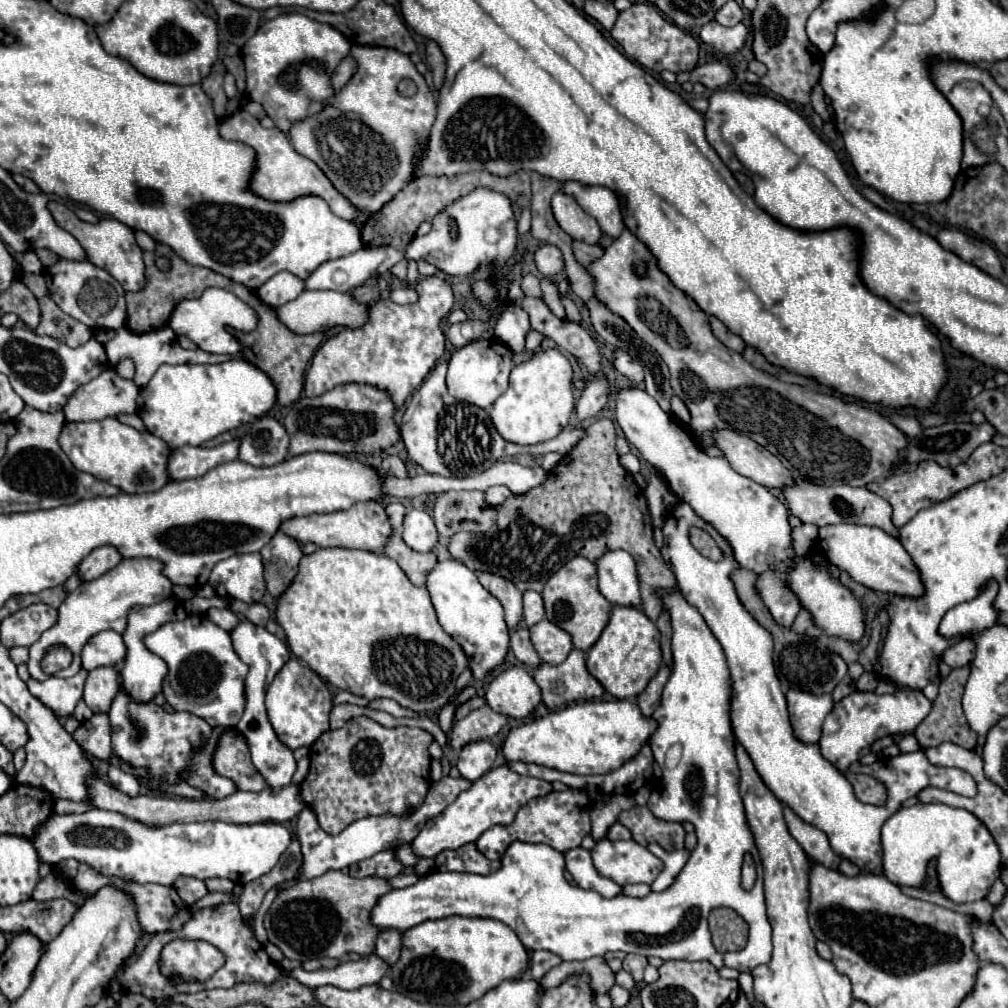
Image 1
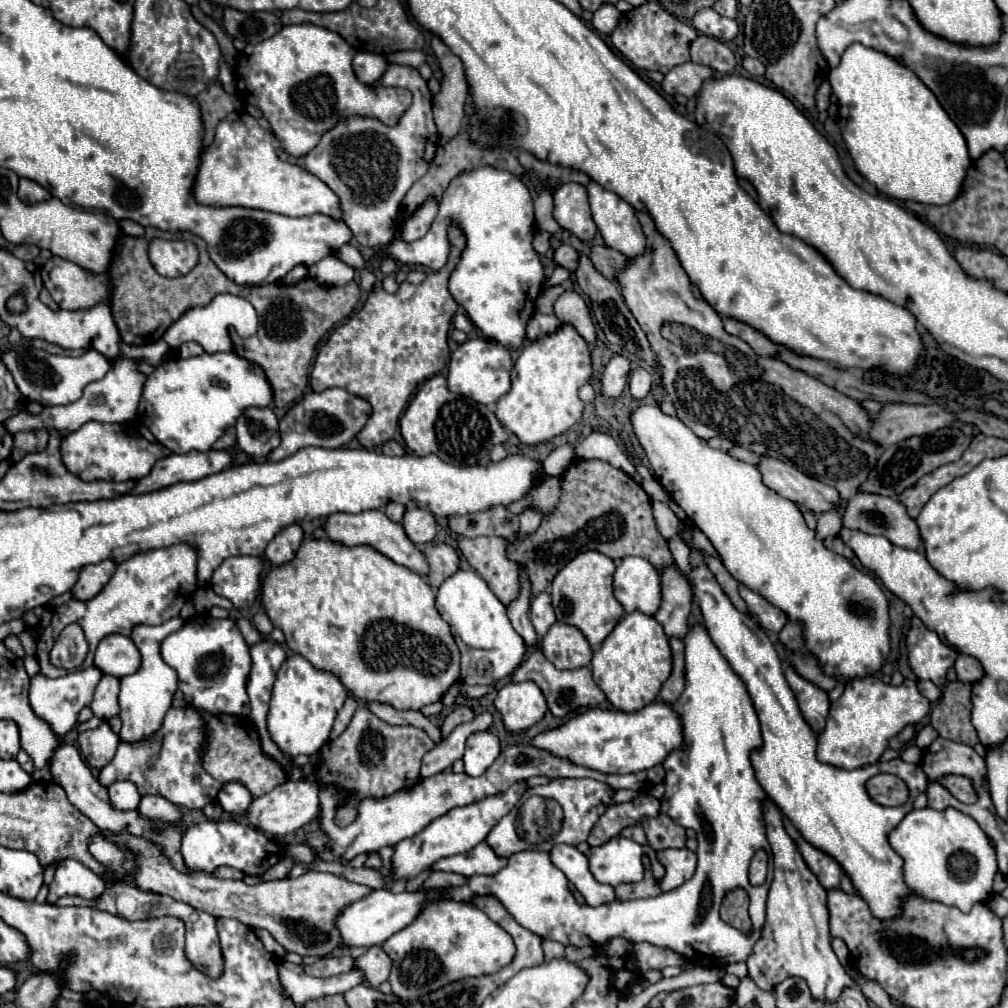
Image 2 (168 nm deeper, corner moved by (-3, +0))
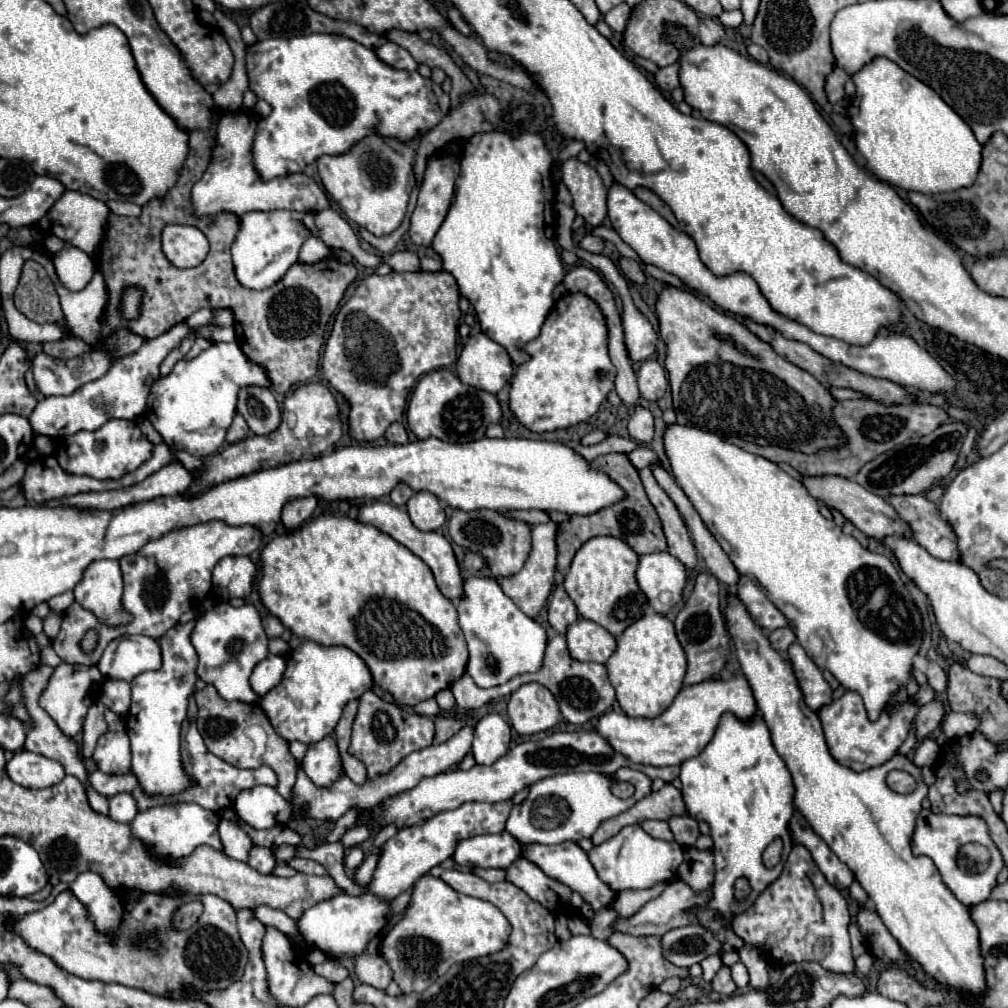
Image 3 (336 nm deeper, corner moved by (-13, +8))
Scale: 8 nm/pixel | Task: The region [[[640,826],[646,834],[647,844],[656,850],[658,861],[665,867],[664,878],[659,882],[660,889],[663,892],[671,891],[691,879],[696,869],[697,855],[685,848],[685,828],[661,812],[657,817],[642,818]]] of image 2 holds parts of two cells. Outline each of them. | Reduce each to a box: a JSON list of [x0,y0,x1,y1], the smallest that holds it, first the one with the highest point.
[[640,812,686,851],[656,848,697,892]]

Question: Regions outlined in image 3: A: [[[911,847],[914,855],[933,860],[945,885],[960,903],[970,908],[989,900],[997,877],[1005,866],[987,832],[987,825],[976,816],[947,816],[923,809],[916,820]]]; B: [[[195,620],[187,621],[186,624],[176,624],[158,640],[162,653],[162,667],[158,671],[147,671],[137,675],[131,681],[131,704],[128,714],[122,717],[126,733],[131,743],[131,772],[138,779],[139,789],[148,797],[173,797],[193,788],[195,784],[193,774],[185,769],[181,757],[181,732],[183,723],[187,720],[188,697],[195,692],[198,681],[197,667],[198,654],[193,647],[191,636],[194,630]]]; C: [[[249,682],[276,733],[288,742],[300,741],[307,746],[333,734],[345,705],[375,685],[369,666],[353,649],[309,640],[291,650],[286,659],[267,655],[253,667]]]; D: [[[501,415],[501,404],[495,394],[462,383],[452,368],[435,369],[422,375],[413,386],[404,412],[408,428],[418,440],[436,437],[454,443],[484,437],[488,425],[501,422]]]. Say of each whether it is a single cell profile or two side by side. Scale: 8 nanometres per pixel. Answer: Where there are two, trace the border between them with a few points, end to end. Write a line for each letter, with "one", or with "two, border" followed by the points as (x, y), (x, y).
A: one
B: one
C: two, border (286, 659), (286, 666), (281, 679), (259, 698)
D: one

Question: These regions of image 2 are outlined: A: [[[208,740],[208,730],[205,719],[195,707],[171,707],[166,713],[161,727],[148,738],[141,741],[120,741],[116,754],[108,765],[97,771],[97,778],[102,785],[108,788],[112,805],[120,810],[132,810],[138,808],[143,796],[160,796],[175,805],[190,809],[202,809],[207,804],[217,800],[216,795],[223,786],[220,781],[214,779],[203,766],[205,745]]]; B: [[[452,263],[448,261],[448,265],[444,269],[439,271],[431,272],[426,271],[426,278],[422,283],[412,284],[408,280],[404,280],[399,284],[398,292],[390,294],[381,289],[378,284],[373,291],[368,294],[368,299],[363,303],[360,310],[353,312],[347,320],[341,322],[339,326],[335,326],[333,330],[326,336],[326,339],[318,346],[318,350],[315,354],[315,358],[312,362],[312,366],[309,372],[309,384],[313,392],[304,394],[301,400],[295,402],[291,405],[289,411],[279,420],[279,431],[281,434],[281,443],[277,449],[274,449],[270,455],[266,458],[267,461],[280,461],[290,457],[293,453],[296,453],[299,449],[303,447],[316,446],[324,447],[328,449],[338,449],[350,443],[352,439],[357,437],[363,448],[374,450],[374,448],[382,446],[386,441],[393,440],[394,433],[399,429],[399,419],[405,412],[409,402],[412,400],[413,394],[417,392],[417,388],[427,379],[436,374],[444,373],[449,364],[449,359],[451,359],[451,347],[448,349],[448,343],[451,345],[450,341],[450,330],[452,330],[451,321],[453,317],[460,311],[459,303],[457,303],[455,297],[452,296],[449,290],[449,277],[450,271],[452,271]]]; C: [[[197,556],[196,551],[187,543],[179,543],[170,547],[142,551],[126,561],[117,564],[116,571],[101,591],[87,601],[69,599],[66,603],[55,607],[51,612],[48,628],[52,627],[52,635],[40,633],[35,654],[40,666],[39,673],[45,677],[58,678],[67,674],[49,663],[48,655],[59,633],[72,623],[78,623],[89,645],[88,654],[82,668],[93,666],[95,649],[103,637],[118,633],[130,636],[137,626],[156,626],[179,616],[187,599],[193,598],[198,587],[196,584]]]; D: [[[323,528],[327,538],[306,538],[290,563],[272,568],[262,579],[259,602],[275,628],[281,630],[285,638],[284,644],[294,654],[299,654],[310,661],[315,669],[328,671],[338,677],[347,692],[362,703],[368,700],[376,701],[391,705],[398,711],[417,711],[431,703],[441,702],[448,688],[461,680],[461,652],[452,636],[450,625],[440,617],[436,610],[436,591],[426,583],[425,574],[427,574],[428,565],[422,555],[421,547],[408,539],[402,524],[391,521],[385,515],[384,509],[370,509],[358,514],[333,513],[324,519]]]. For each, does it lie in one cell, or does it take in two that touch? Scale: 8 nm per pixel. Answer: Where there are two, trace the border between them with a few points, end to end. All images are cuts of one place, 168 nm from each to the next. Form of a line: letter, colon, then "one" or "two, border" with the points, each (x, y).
A: two, border (107, 787), (115, 780), (127, 779), (135, 785), (142, 796)
B: two, border (313, 392), (341, 387), (365, 398), (372, 411), (357, 436)
C: one
D: two, border (327, 539), (346, 546), (362, 544), (371, 547), (395, 562), (416, 570), (424, 577)

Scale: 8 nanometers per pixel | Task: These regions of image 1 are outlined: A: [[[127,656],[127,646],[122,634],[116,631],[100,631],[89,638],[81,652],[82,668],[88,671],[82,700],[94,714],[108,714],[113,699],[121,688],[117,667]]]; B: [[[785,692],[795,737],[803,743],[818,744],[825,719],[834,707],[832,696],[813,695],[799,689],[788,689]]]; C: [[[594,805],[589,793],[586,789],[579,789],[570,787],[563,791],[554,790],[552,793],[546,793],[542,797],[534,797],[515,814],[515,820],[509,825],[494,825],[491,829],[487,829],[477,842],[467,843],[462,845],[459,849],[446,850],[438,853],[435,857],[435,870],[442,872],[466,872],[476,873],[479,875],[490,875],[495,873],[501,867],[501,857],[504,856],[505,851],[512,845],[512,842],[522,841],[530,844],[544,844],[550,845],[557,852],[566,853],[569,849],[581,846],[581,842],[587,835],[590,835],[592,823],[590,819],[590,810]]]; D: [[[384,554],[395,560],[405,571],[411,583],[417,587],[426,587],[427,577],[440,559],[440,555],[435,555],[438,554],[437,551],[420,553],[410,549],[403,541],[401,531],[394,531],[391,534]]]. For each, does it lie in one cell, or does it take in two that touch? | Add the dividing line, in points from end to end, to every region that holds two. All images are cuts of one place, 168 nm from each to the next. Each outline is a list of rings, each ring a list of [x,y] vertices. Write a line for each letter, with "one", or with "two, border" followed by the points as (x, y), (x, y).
A: two, border (116, 668), (101, 665), (92, 668), (88, 672)
B: one
C: two, border (476, 842), (476, 846), (488, 858), (499, 860)
D: one

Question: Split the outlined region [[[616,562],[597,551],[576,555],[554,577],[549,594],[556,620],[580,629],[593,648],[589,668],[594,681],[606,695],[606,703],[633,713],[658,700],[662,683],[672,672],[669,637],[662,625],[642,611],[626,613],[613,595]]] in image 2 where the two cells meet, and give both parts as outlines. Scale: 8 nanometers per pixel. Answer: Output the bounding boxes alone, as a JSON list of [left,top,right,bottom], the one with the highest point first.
[[548,553,625,650],[589,611,672,713]]

